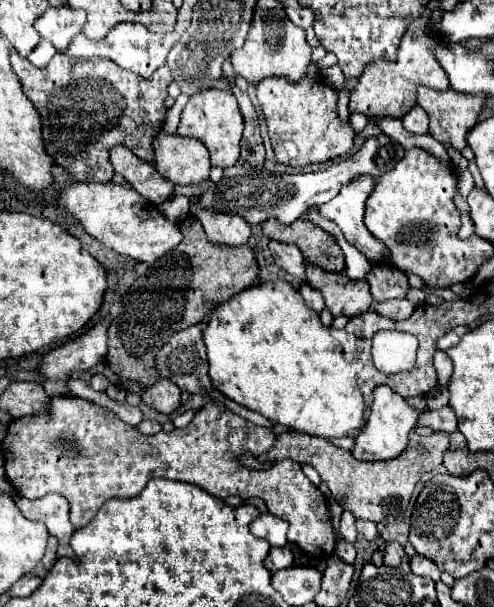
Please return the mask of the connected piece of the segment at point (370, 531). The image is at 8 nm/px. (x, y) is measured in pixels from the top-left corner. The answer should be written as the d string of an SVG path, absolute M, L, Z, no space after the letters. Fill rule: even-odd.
M358 519L356 520L356 528L358 534L361 537L364 537L364 539L366 540L372 539L376 541L378 548L380 549L380 551L382 551L382 554L384 555L386 543L379 535L376 529L376 524L374 522Z

